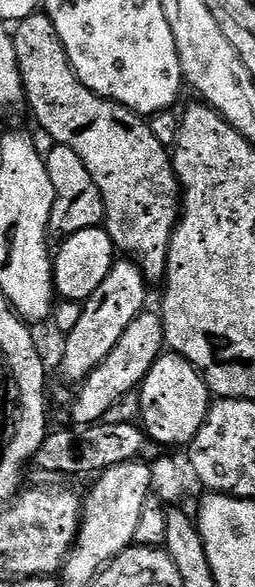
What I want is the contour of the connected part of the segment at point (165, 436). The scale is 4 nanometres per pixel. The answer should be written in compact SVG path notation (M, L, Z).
M162 354L151 366L147 378L139 385L140 423L145 433L162 446L187 446L199 434L211 407L211 393L197 367L176 354Z

